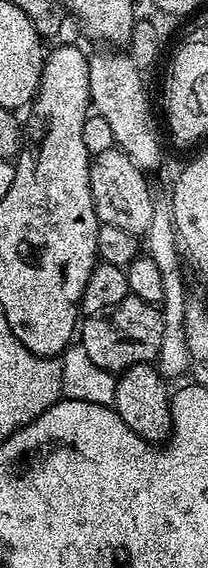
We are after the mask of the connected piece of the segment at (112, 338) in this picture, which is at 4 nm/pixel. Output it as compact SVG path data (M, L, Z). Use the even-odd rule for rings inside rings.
M128 294L114 308L110 316L112 316L112 323L116 326L116 331L111 331L108 327L84 326L81 326L78 331L79 346L86 349L86 354L93 359L94 365L116 369L121 365L155 360L164 336L164 313L157 304L147 303ZM100 339L104 344L100 344Z

